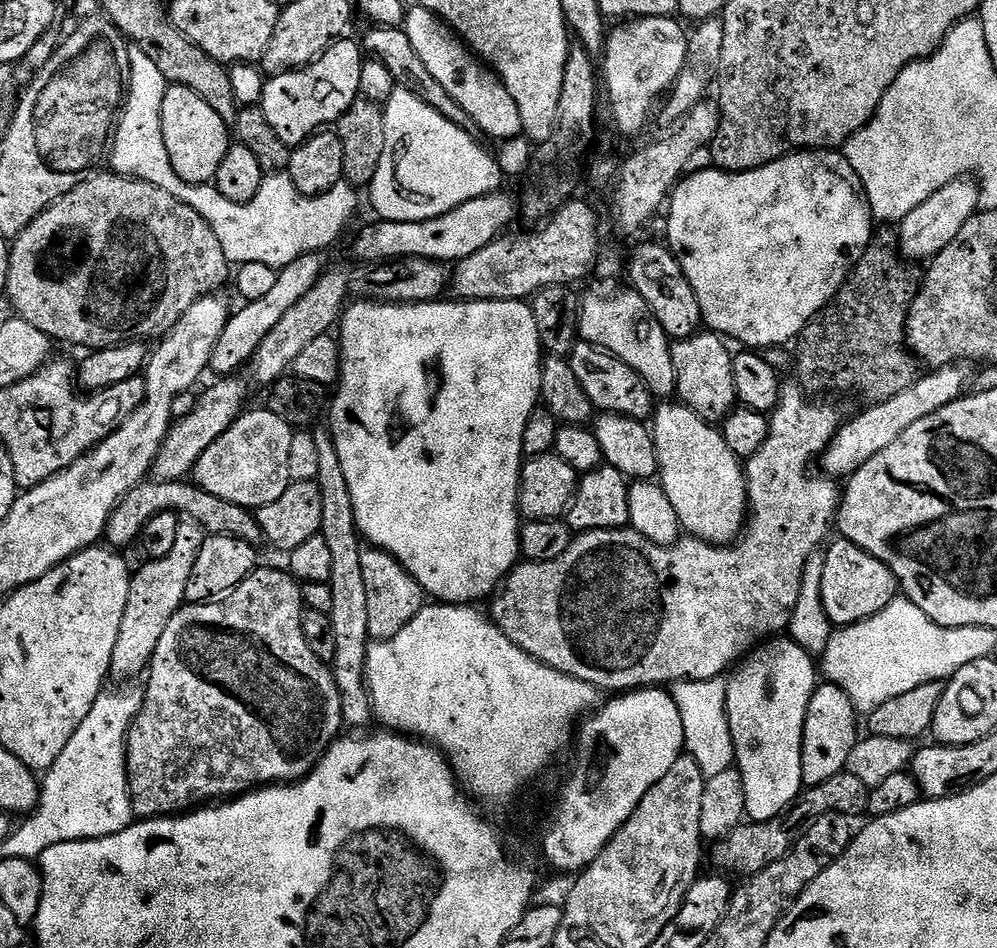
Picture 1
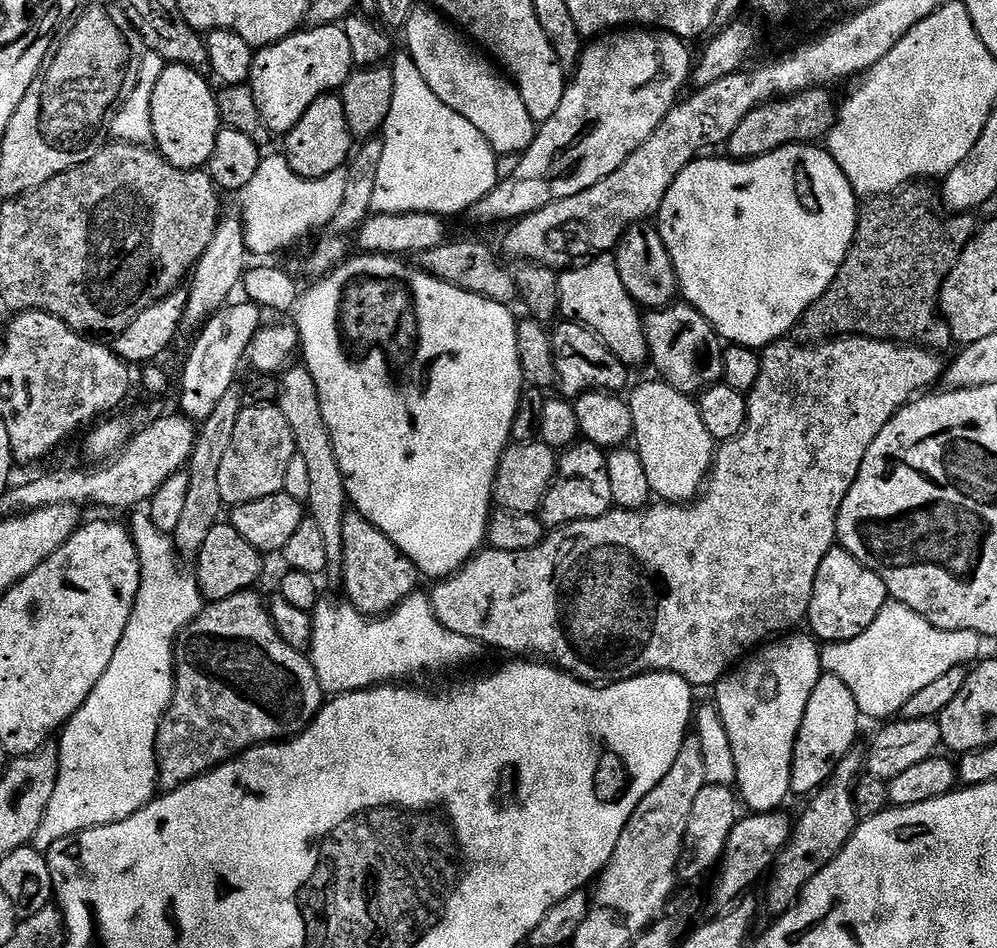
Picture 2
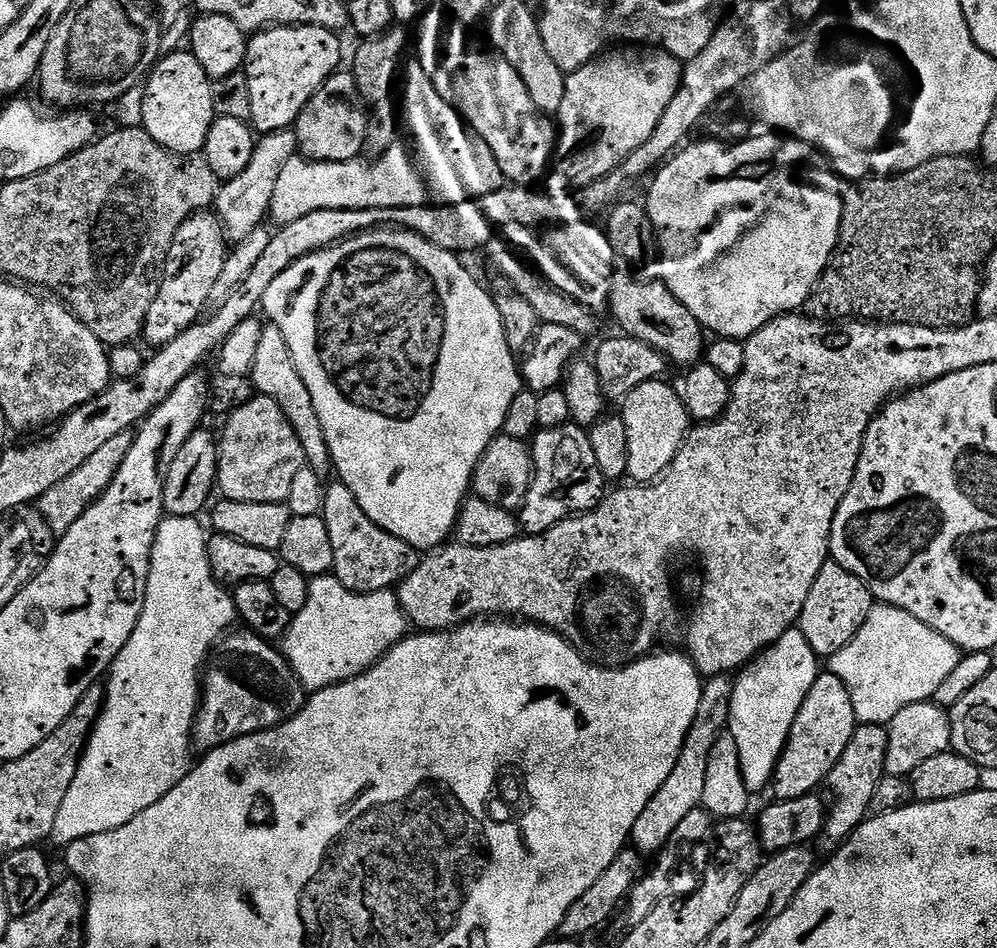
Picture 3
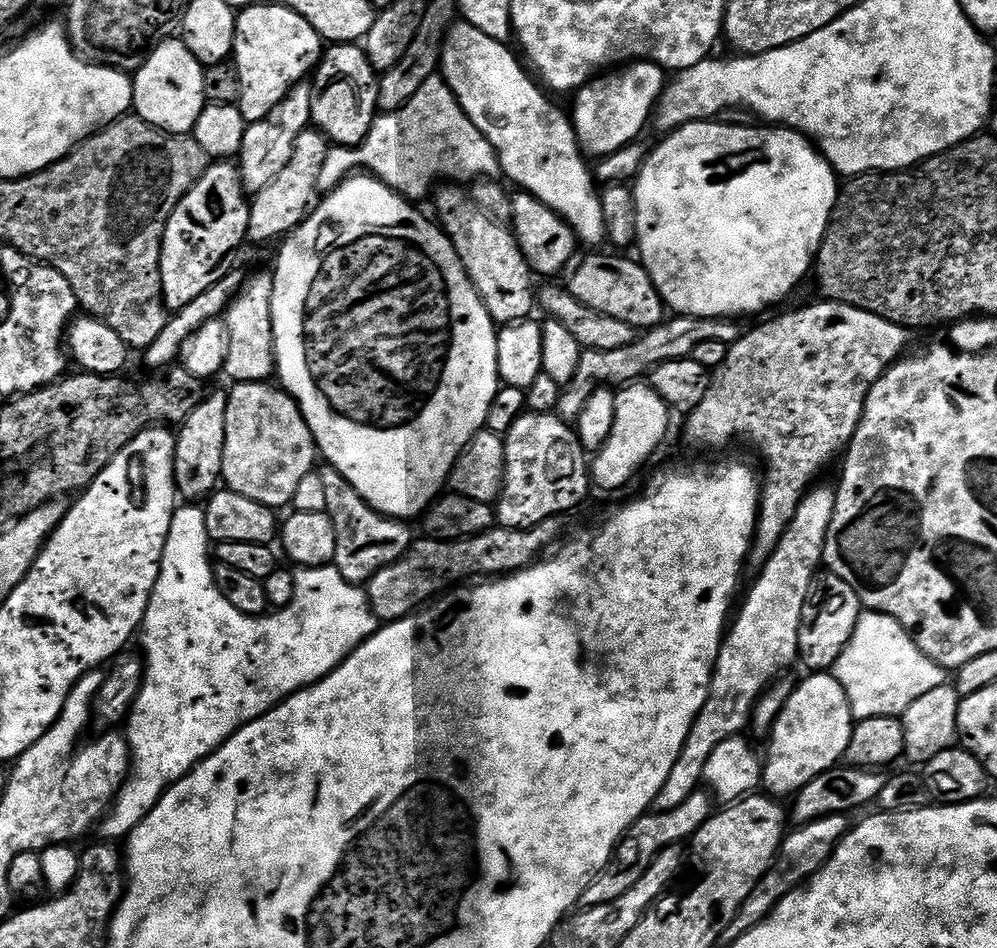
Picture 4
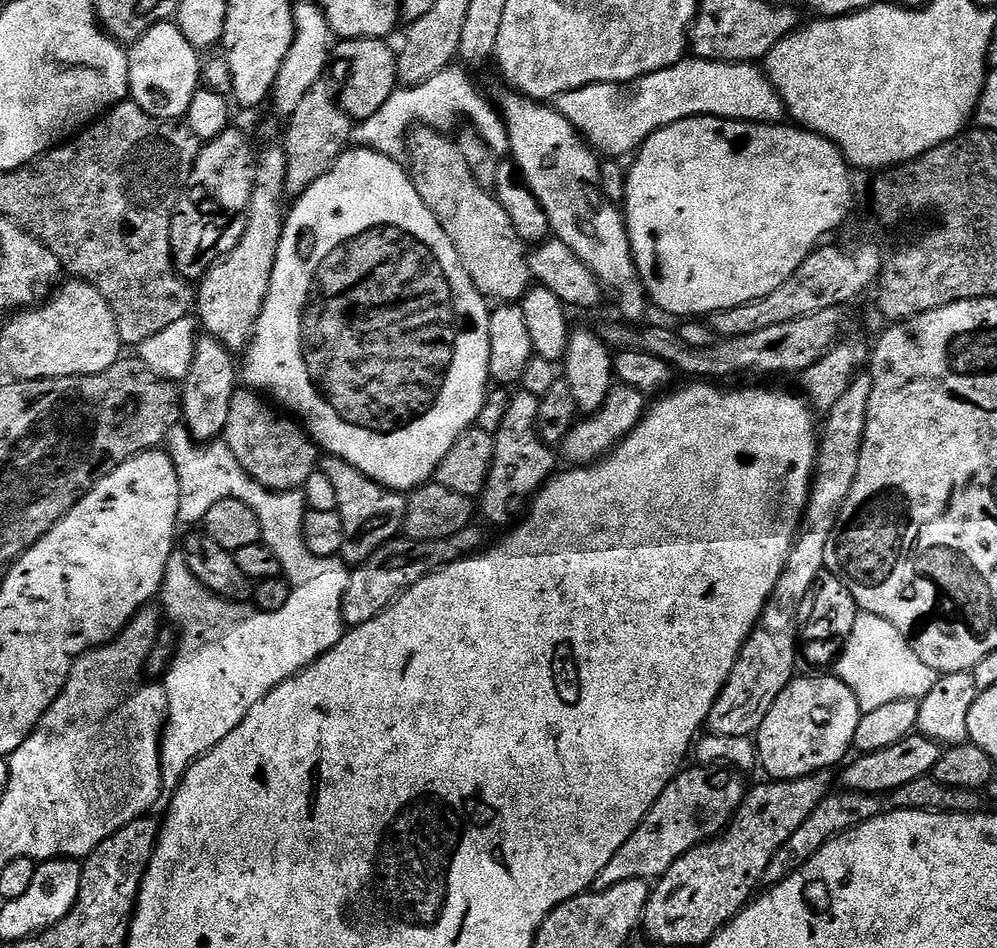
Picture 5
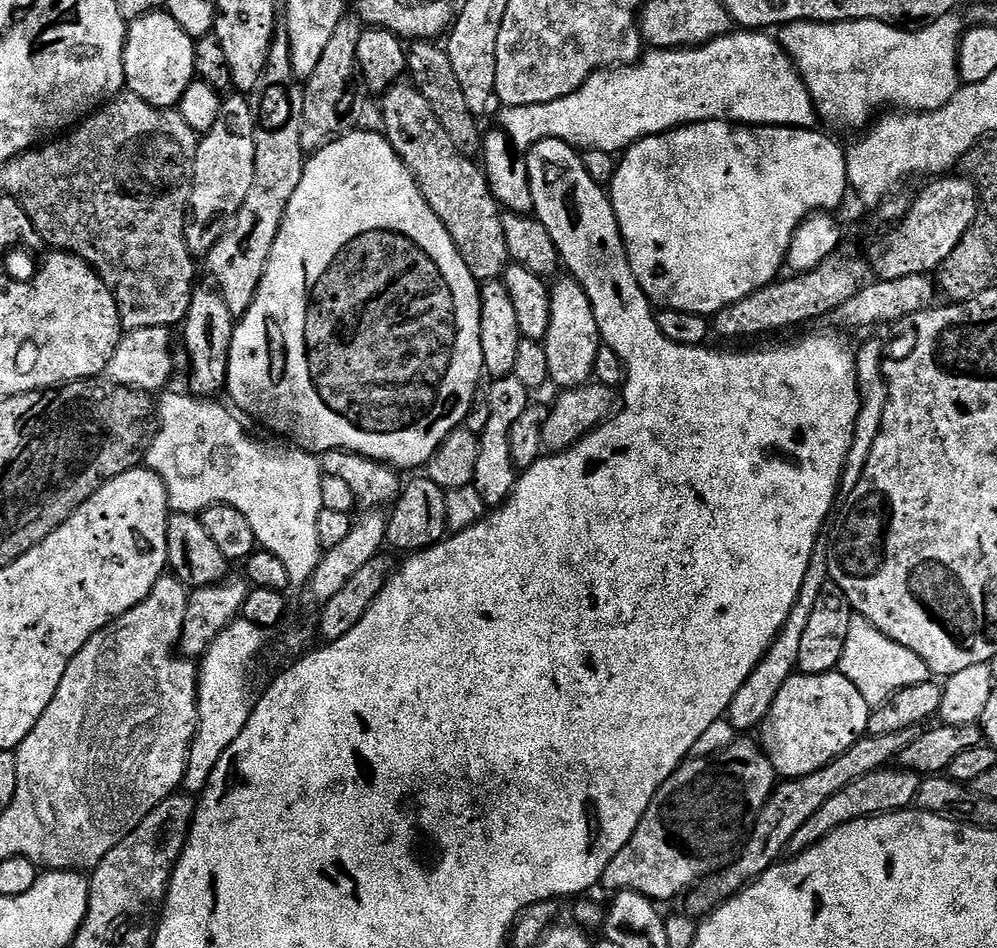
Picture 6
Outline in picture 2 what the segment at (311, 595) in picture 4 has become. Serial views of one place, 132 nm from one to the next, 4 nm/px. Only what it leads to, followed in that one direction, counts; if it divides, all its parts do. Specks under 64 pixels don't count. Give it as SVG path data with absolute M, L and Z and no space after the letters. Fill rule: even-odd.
M136 510L131 513L132 524L130 523L130 531L132 540L136 544L138 550L138 558L140 559L140 585L138 586L138 594L134 602L134 610L130 614L130 622L126 622L126 630L122 634L122 642L118 642L118 650L114 650L114 658L110 658L110 666L106 666L106 674L102 674L102 678L98 678L98 686L94 686L94 690L90 694L90 698L86 698L86 702L80 709L72 715L71 720L66 725L66 730L61 731L58 736L58 751L60 754L60 773L56 779L54 786L54 798L50 798L50 806L46 806L46 814L42 818L42 822L36 831L36 839L34 847L43 853L47 853L48 847L54 842L58 842L58 838L69 836L75 832L81 832L87 828L100 828L103 824L117 824L120 820L125 820L134 815L138 810L142 810L147 804L152 803L158 792L158 769L156 766L156 736L160 732L160 723L164 720L164 714L168 707L172 705L172 691L176 689L176 639L180 633L194 618L198 618L200 611L206 607L206 601L200 595L200 587L196 581L195 575L191 571L183 572L180 569L182 560L177 555L176 545L173 537L167 532L158 530L158 526L154 526L154 522L150 518L147 510ZM427 591L411 592L393 612L379 618L363 616L353 604L321 598L312 613L312 646L310 659L318 674L318 682L326 694L357 692L363 688L375 688L393 682L408 682L411 676L420 676L423 672L444 672L447 668L456 668L459 664L468 664L476 660L482 652L482 645L462 634L454 634L438 622L434 614L431 595Z

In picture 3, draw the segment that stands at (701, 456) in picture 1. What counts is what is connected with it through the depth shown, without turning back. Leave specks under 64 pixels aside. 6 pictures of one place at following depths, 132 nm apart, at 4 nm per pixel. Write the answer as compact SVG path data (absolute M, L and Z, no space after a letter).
M663 379L642 382L642 386L638 386L622 400L622 415L626 422L626 476L636 484L648 484L658 479L674 462L690 431L686 406L682 406L675 387L671 383L664 383Z

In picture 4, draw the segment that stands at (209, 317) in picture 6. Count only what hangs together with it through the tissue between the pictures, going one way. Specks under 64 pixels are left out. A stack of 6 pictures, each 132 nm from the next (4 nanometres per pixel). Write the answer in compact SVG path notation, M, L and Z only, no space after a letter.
M222 391L209 395L179 425L176 437L176 491L184 502L204 502L217 491L222 480L222 450L226 446L226 406L228 397Z

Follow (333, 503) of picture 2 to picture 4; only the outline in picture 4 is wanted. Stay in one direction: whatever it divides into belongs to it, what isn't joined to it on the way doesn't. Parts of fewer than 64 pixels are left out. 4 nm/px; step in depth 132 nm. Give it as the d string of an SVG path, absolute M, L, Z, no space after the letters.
M266 270L250 277L249 280L247 277L226 309L228 353L222 372L236 384L268 382L273 379L276 370L276 339L272 325L273 298L272 272Z

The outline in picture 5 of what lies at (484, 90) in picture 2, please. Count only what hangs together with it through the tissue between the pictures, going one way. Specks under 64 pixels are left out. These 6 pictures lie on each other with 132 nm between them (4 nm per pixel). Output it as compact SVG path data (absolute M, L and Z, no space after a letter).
M519 94L508 95L512 96L502 97L500 104L498 100L498 111L508 134L508 144L510 149L512 148L511 159L523 183L543 206L544 213L548 216L549 229L554 233L555 239L561 240L596 275L601 289L608 291L609 288L612 291L612 296L616 299L616 308L625 316L623 317L625 321L642 319L644 304L646 305L644 283L636 272L625 217L621 209L600 189L601 161L597 153L581 139L575 126L563 114L557 112L555 107L544 102L533 102Z

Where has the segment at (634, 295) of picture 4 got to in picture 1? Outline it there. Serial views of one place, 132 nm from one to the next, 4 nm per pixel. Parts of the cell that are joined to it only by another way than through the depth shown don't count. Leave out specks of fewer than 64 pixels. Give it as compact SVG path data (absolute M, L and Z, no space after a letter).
M708 330L701 331L688 340L677 340L672 344L672 357L676 371L676 396L679 403L694 410L694 414L709 422L727 420L738 407L732 365L734 352L727 346L729 347L719 335Z

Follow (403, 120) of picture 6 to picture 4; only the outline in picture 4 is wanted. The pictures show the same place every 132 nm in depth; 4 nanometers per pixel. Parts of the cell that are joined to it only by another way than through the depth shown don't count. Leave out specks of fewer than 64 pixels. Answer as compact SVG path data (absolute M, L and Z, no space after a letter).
M444 186L440 193L437 191L436 196L436 216L439 227L446 233L448 240L454 246L470 282L476 287L476 292L482 298L486 310L490 314L492 323L497 326L505 324L519 324L521 320L527 320L533 315L532 307L535 309L538 304L538 292L534 287L532 289L532 280L534 273L532 267L528 265L528 259L522 254L518 246L516 237L511 227L503 228L497 223L490 222L482 214L482 211L476 204L473 204L469 193L464 192L460 186Z

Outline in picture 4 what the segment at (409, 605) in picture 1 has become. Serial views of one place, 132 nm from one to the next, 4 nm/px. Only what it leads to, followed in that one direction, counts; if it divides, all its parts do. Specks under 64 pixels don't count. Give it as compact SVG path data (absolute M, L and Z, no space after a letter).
M324 466L319 469L322 478L323 488L326 493L326 512L334 522L334 534L336 535L336 559L334 566L346 578L346 582L367 585L378 570L398 562L406 555L408 549L414 543L414 535L408 529L409 525L402 520L394 520L391 516L383 516L378 510L374 510L338 474L338 470L331 466Z

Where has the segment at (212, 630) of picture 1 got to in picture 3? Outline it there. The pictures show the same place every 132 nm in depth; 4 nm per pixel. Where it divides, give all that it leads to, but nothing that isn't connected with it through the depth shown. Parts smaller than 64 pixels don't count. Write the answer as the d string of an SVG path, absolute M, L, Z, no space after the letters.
M229 631L215 645L202 672L200 706L192 721L192 742L204 754L243 736L276 728L306 703L306 690L283 651L255 632L236 631Z

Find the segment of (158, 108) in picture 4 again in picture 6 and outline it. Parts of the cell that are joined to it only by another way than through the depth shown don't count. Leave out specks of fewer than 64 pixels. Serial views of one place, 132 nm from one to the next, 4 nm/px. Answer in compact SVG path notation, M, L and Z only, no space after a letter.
M167 11L147 12L128 24L128 41L124 44L124 82L127 91L150 102L155 108L175 109L186 86L197 79L194 66L196 40L174 22Z

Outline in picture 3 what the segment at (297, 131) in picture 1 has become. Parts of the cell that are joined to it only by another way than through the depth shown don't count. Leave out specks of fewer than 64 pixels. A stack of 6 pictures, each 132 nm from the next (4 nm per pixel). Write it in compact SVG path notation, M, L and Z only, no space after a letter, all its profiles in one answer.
M297 24L265 28L249 39L242 71L250 82L250 124L257 133L283 132L295 125L306 102L341 67L336 36L330 28Z

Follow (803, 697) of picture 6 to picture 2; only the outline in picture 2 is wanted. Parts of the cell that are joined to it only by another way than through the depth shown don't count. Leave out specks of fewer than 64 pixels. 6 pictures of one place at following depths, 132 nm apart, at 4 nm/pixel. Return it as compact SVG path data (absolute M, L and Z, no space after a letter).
M821 674L810 702L806 702L806 714L802 714L802 726L798 730L796 745L792 751L792 792L811 797L824 787L835 772L838 762L851 748L857 747L856 735L860 732L862 717L850 686L842 678Z

